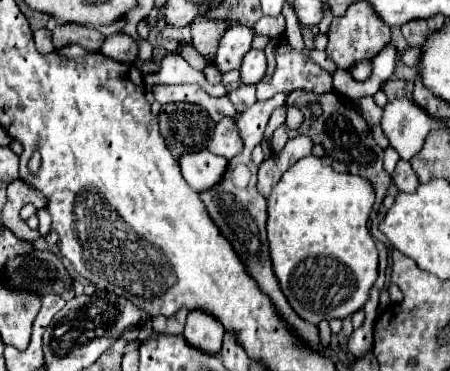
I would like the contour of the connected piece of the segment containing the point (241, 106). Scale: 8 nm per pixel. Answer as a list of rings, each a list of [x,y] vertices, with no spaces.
[[[238,86],[228,96],[230,96],[236,112],[240,114],[240,112],[248,110],[256,102],[256,88],[254,86]]]

